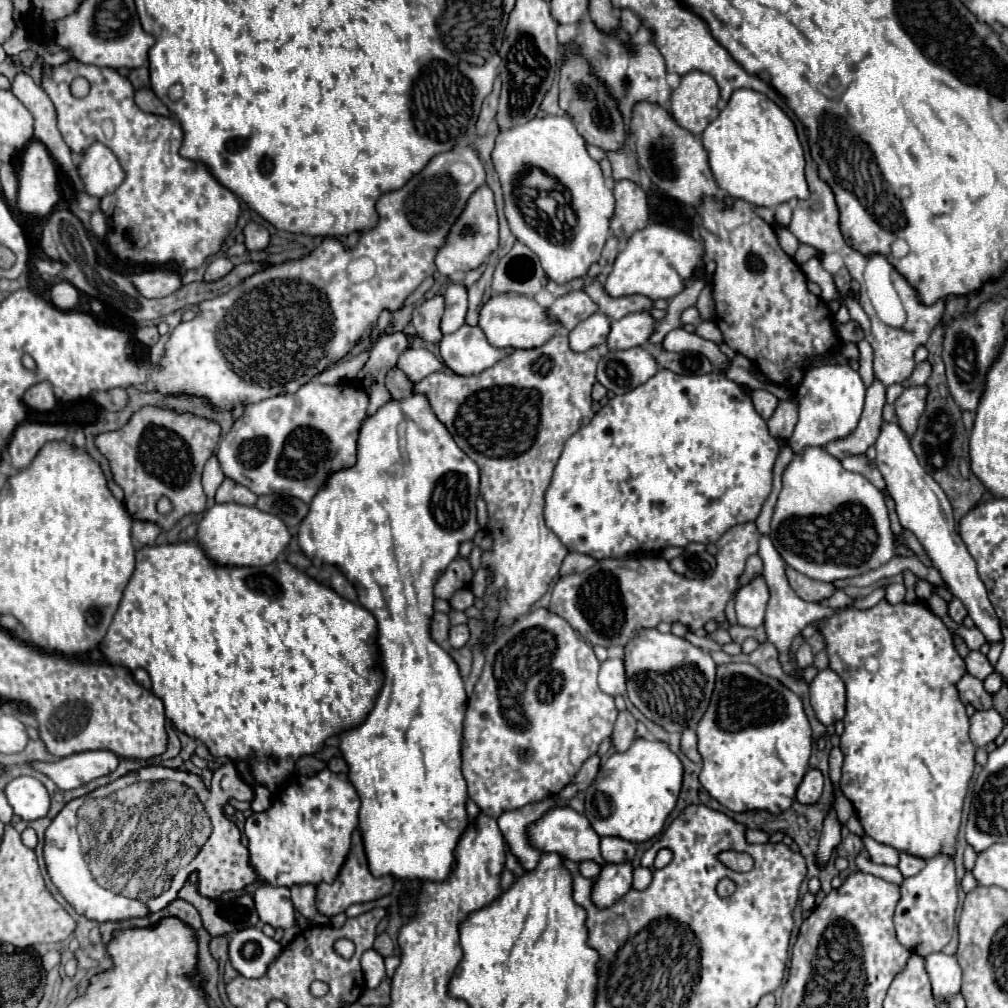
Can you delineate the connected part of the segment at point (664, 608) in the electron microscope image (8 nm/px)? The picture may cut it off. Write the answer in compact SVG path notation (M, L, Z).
M752 523L728 529L718 541L716 569L708 579L686 579L674 573L662 557L602 559L584 573L560 577L552 589L550 609L566 619L592 645L626 645L632 633L652 629L658 623L682 623L688 631L698 631L706 621L726 621L724 609L740 585L744 563L758 551L760 533Z

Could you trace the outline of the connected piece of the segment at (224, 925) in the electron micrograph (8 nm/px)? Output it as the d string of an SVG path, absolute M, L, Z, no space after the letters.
M190 873L188 881L178 893L180 899L192 903L204 919L204 927L210 931L212 937L242 929L242 927L252 927L258 925L258 915L252 903L250 895L240 895L230 901L214 901L198 891L198 873Z

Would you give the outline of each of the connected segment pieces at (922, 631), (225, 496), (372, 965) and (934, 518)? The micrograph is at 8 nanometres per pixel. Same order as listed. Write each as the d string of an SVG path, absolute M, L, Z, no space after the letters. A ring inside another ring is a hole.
M884 599L868 609L868 611L858 611L852 607L842 609L840 613L828 617L822 621L822 635L828 647L828 657L830 657L830 667L844 679L846 683L846 715L844 715L844 733L840 737L840 749L844 753L844 765L842 765L842 779L840 779L840 787L846 799L852 801L856 815L864 827L864 833L872 839L876 839L878 843L890 845L898 851L910 853L914 857L920 859L930 859L936 855L948 855L954 857L956 855L956 837L958 837L958 829L960 829L960 821L962 821L962 807L964 807L964 797L968 791L968 781L972 779L974 773L974 751L976 747L972 745L970 737L968 737L968 717L964 711L964 705L958 699L958 691L956 691L956 681L966 673L964 667L964 659L956 653L954 643L950 641L950 631L944 625L944 621L940 617L936 617L926 603L916 601L914 605L906 605L906 603L898 603L898 605L888 605Z
M224 479L224 483L220 485L218 493L216 493L216 503L238 503L238 505L254 505L256 503L256 495L246 489L244 485L232 481L232 479Z
M368 949L362 955L362 971L364 971L364 977L366 977L366 987L376 989L380 985L380 981L386 977L384 959L374 949Z
M884 423L880 437L876 441L876 467L882 473L886 487L896 503L896 513L904 529L916 535L928 557L932 559L934 567L940 571L942 579L948 583L950 593L956 595L964 607L968 609L968 615L974 619L974 625L986 635L986 641L994 643L1002 639L1000 623L994 613L994 607L990 605L988 591L978 577L974 559L970 557L962 537L956 533L956 523L952 515L952 505L940 485L922 469L918 463L908 437L896 423Z

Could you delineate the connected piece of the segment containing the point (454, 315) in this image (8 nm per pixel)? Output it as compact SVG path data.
M448 285L444 291L444 299L446 299L446 309L440 321L440 331L442 335L450 335L454 331L458 331L464 325L464 317L466 317L466 287L462 285Z

